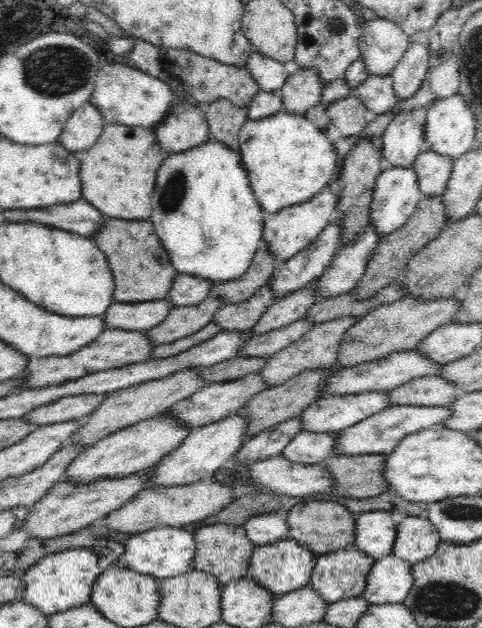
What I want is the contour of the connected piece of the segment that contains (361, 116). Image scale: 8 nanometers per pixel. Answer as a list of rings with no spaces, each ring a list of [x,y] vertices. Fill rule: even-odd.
[[[356,96],[330,103],[326,106],[330,123],[341,132],[342,137],[356,136],[366,126],[366,105]]]

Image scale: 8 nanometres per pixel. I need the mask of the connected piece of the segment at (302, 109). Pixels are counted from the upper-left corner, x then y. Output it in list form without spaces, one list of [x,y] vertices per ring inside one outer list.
[[[298,69],[295,74],[287,76],[282,86],[283,110],[304,115],[312,107],[322,104],[325,86],[316,69]]]

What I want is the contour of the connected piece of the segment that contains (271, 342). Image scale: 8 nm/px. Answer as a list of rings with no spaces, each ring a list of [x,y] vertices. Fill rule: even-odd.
[[[298,319],[279,329],[252,336],[242,348],[238,355],[250,357],[270,357],[279,350],[286,348],[289,344],[300,340],[315,324],[308,319]]]

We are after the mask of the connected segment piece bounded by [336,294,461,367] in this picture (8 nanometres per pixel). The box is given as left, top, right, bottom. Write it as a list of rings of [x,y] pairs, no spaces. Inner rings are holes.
[[[407,294],[396,302],[379,306],[370,314],[361,317],[344,334],[340,342],[336,365],[351,367],[385,357],[387,354],[416,349],[428,334],[452,321],[454,314],[460,310],[460,304],[461,301],[453,296],[424,300]]]

